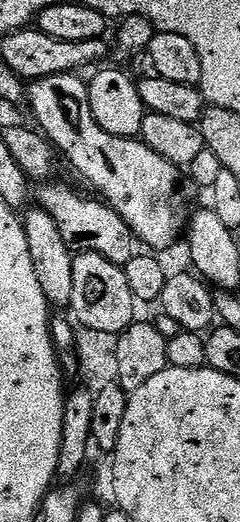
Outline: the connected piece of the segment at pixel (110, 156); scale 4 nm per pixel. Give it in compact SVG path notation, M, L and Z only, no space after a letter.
M69 72L33 81L28 88L28 103L34 111L33 123L126 223L135 241L142 243L143 240L150 247L147 249L162 254L165 248L183 239L192 212L190 203L196 195L195 189L183 169L160 158L160 154L142 143L141 139L105 132L96 118L92 118L86 93L88 84L82 78Z

